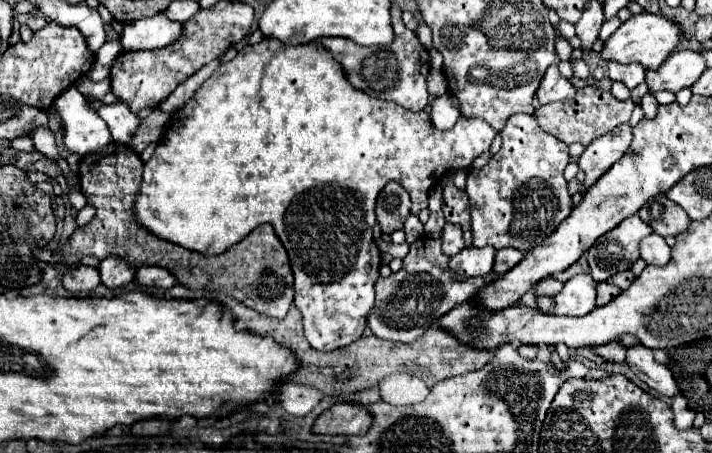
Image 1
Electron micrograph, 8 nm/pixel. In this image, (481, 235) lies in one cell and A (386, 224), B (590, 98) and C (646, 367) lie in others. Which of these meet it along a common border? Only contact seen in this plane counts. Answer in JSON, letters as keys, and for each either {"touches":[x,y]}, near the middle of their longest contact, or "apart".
{"A":"apart","B":{"touches":[548,132]},"C":"apart"}

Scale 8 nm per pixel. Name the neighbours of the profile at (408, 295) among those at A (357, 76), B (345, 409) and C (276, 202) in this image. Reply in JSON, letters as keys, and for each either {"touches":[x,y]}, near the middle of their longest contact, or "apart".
{"A":"apart","B":"apart","C":{"touches":[374,299]}}

